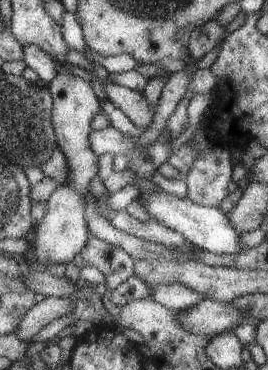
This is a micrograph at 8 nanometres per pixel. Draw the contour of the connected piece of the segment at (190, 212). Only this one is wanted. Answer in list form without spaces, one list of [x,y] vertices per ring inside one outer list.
[[[145,185],[141,186],[141,193],[138,197],[141,199],[141,206],[145,207],[149,214],[149,220],[159,221],[165,227],[181,233],[185,239],[189,239],[195,247],[216,254],[240,254],[243,251],[241,245],[241,234],[229,221],[229,215],[217,206],[202,206],[193,203],[188,197],[175,197],[165,193],[161,187],[157,187],[149,193]]]

